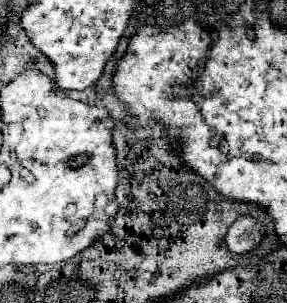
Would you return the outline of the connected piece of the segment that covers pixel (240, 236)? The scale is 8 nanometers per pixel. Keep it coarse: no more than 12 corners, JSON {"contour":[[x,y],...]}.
{"contour":[[241,216],[227,232],[227,246],[235,254],[253,250],[263,228]]}

